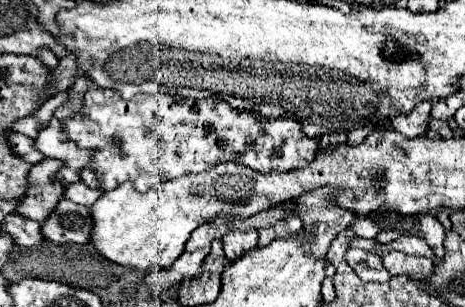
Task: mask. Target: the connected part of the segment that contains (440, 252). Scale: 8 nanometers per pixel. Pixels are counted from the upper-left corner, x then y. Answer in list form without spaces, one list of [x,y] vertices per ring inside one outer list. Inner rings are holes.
[[[421,215],[419,217],[419,223],[421,223],[421,233],[423,233],[423,239],[427,241],[427,245],[433,249],[435,257],[439,261],[443,261],[445,257],[445,249],[443,249],[443,239],[445,239],[445,229],[443,225],[435,219],[435,215]]]

